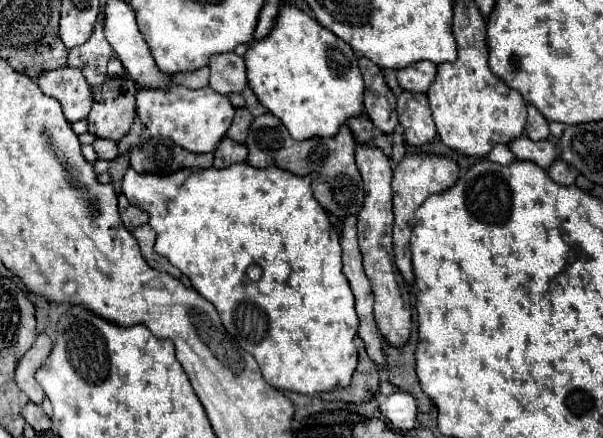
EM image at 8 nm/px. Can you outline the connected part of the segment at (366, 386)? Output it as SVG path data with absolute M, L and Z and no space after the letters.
M356 337L354 341L356 341L356 347L358 347L358 365L356 365L356 371L352 375L352 383L344 389L334 391L334 393L322 393L320 397L324 401L364 403L378 393L378 383L380 383L378 365L372 363L372 359L368 357L368 353L364 349L364 341L360 337Z

